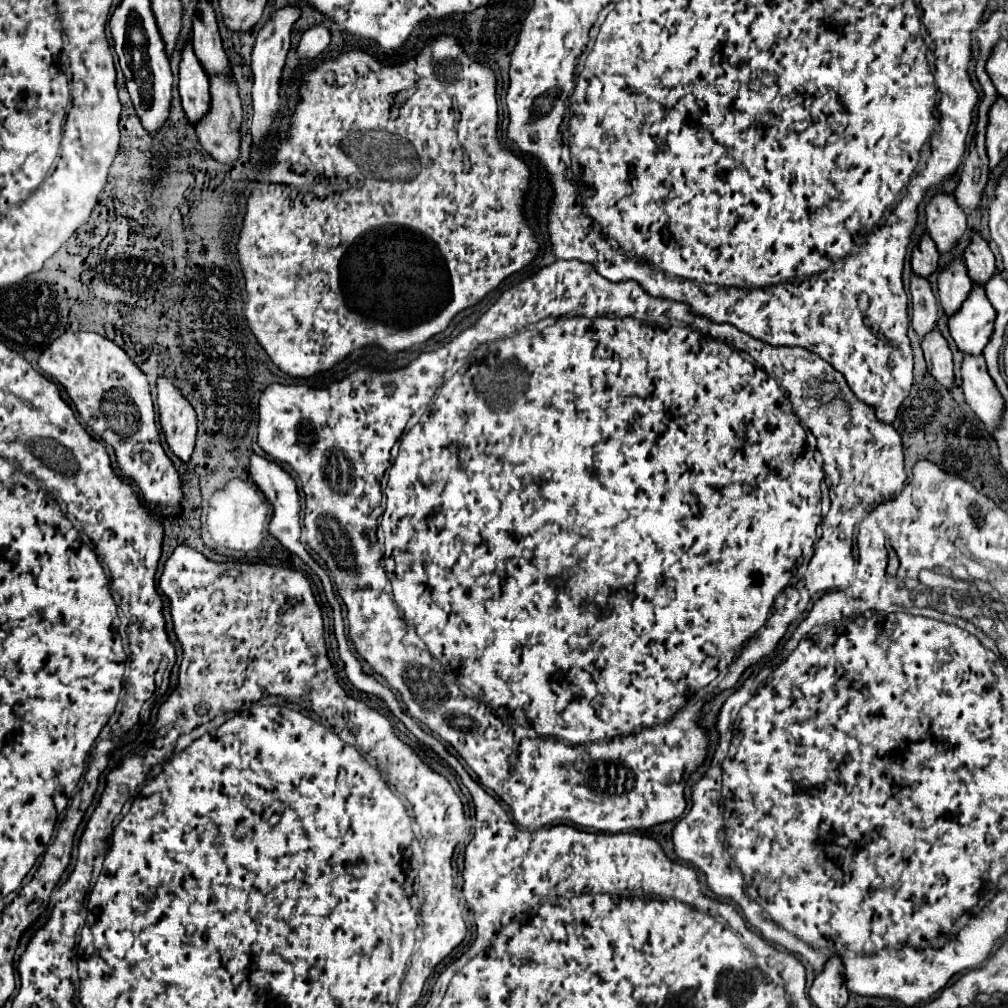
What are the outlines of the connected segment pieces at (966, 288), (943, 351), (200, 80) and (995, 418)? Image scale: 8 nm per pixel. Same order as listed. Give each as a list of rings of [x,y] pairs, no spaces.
[[[950,260],[938,272],[938,294],[940,294],[940,304],[946,310],[946,316],[950,316],[960,308],[970,290],[972,290],[972,280],[968,276],[964,260]]]
[[[934,328],[922,338],[922,350],[928,364],[930,374],[944,384],[946,388],[952,388],[954,384],[954,366],[952,366],[952,350],[948,348],[946,338]]]
[[[186,42],[180,52],[180,96],[184,112],[192,124],[196,124],[210,108],[208,80],[206,70],[192,50],[192,42]]]
[[[964,354],[960,374],[966,404],[980,416],[980,420],[984,420],[988,432],[994,432],[996,424],[1000,424],[1000,412],[1004,406],[994,380],[988,376],[984,356]]]

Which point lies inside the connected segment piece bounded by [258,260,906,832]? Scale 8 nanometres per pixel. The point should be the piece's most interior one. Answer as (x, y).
(665, 466)

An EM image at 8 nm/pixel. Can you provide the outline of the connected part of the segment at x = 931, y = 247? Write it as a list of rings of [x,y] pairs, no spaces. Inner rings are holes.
[[[922,234],[918,246],[914,246],[914,250],[912,250],[912,270],[914,270],[914,274],[928,278],[932,272],[936,272],[938,258],[940,258],[940,254],[936,250],[936,244],[932,242],[932,238],[928,234]]]

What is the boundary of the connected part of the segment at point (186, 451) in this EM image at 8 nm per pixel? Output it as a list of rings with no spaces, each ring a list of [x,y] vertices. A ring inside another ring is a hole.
[[[166,378],[158,380],[158,412],[166,444],[188,464],[196,440],[196,412],[180,390]]]

